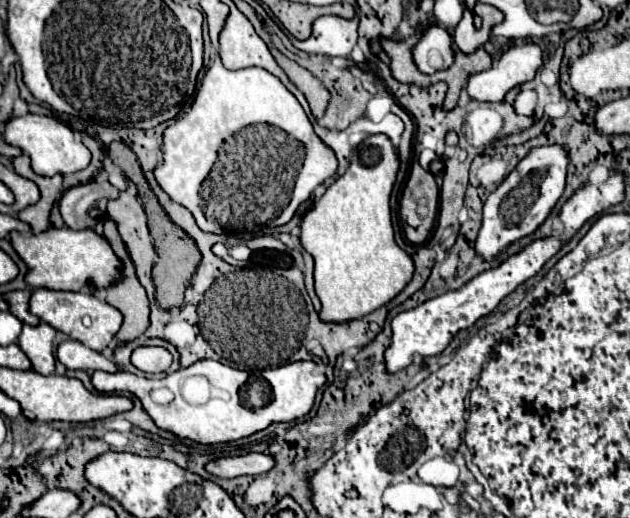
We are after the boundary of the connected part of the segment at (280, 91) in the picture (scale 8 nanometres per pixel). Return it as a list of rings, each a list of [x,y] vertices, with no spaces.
[[[223,65],[207,67],[205,77],[201,79],[201,87],[191,105],[191,111],[187,111],[183,117],[179,117],[173,125],[169,125],[163,131],[161,151],[163,151],[163,161],[153,171],[157,183],[175,203],[191,211],[201,231],[217,233],[217,235],[257,235],[261,229],[285,225],[287,221],[291,221],[299,203],[307,199],[307,197],[291,197],[301,167],[305,163],[313,167],[319,165],[317,185],[321,185],[327,177],[331,177],[337,171],[335,155],[319,141],[319,137],[315,137],[313,125],[309,123],[299,101],[287,91],[287,87],[275,75],[271,75],[261,67],[247,67],[239,71],[229,71]]]

